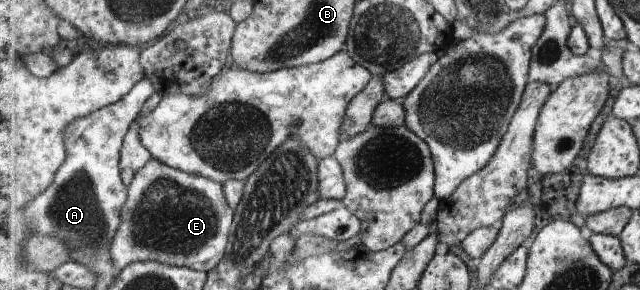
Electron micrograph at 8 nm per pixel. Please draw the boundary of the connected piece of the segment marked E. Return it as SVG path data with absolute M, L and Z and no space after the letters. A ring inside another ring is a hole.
M152 157L135 174L128 190L129 197L121 212L123 221L112 241L111 251L116 269L123 271L136 261L154 261L209 273L226 256L235 209L228 202L223 183L201 174L190 174L172 168Z

